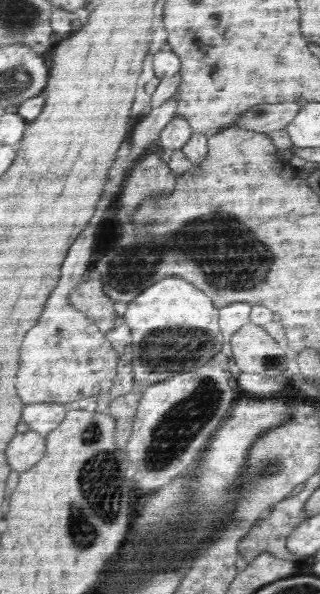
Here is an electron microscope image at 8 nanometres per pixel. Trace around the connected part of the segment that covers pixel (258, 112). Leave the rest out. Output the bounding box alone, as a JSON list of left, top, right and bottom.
[233,101,301,134]

